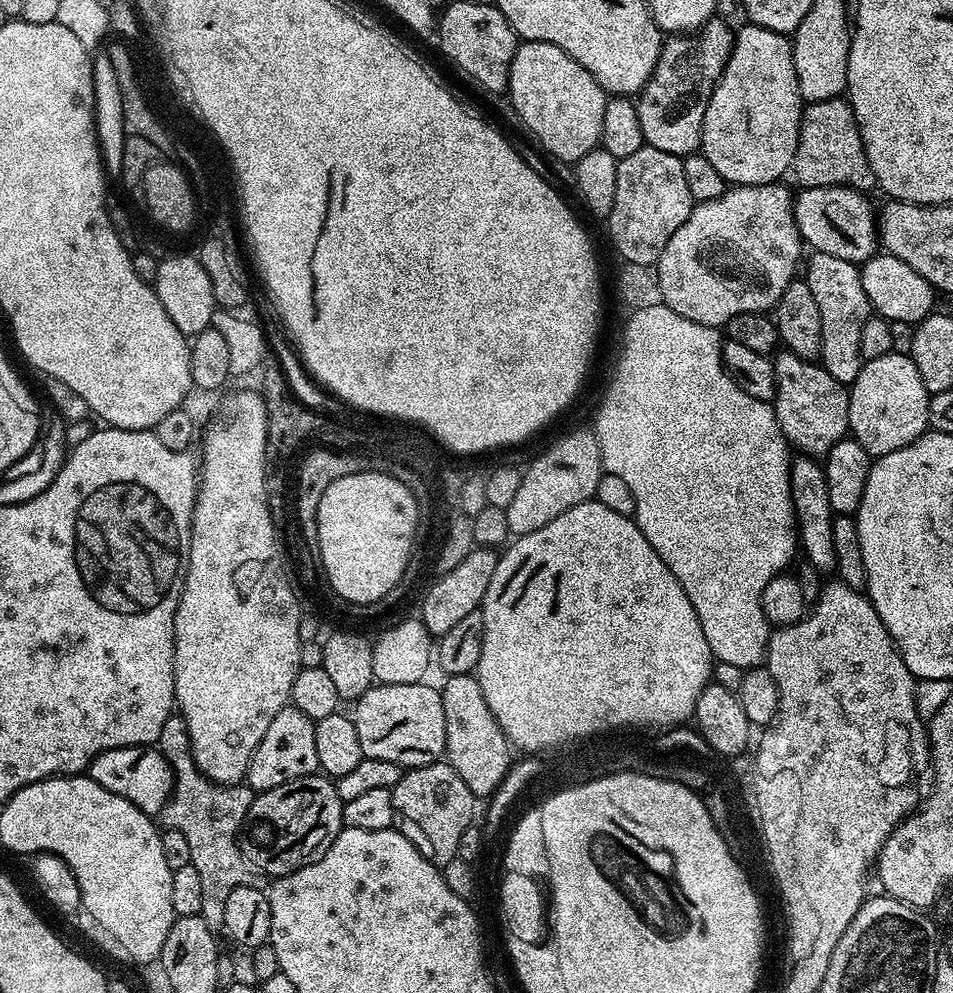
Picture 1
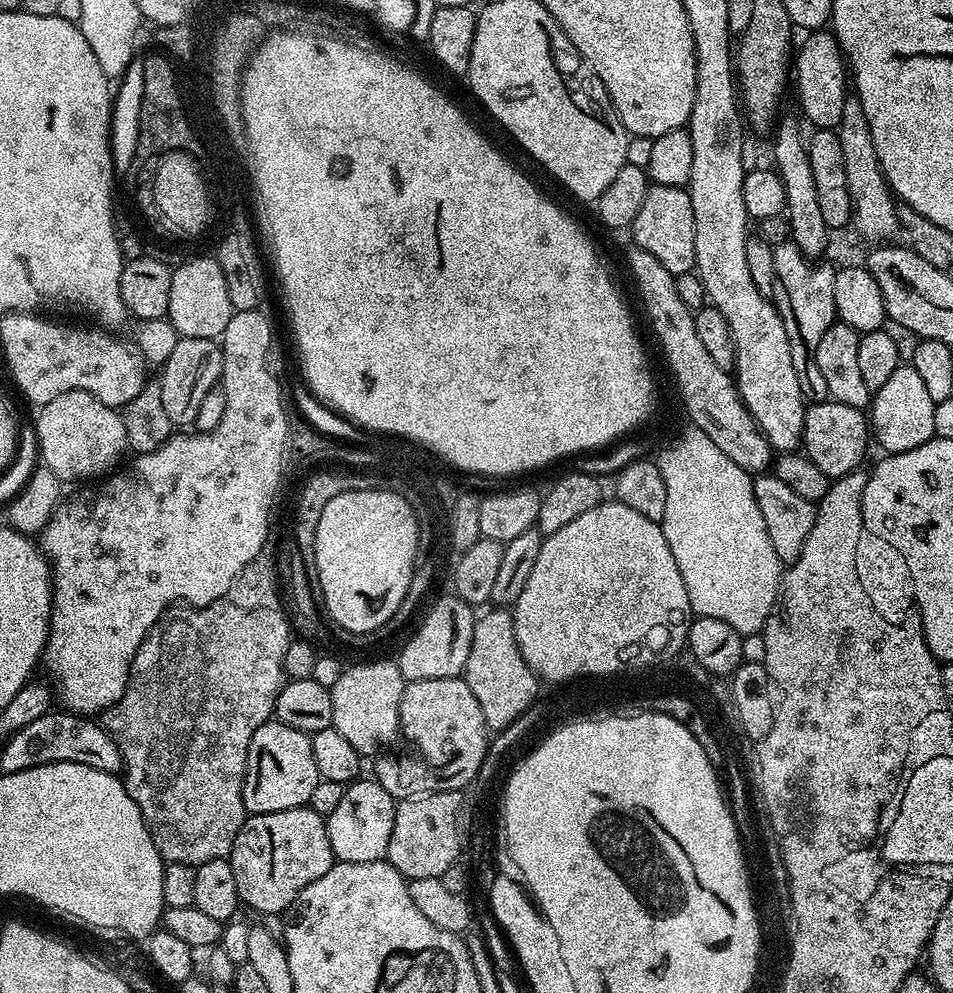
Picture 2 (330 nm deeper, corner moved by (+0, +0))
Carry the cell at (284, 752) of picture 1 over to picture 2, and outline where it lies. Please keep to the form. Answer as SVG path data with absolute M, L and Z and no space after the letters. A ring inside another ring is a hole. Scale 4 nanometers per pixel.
M275 718L254 730L244 775L245 813L277 812L305 807L319 781L320 775L318 766L314 766L314 750L309 733L294 730L294 726L286 726Z

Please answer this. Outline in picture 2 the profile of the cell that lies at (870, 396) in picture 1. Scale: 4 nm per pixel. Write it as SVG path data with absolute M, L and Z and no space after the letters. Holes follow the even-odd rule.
M901 363L899 368L890 374L890 382L886 386L875 389L872 403L870 405L870 432L876 440L885 449L885 453L905 452L914 450L914 446L922 446L922 442L931 440L934 437L934 406L936 403L930 398L922 378L918 375L918 370L912 368L911 363Z

